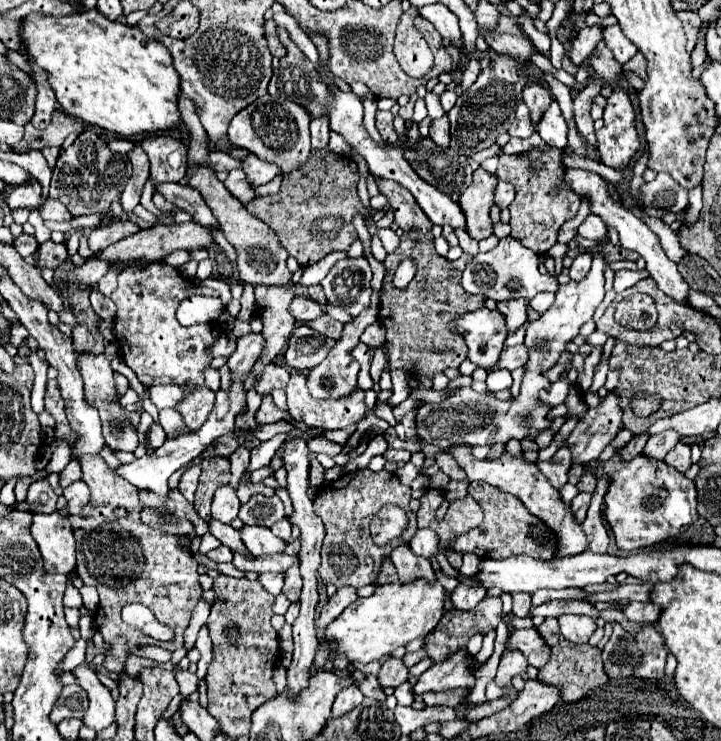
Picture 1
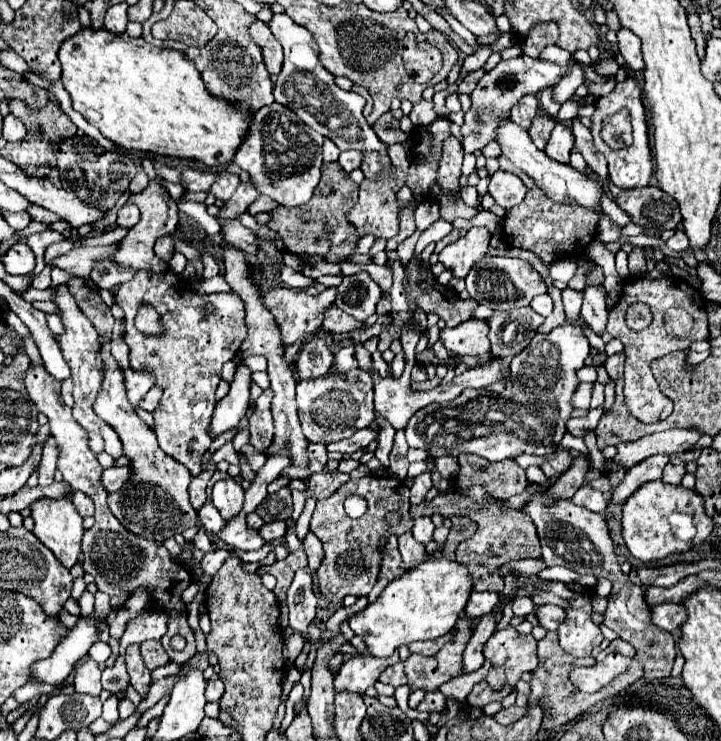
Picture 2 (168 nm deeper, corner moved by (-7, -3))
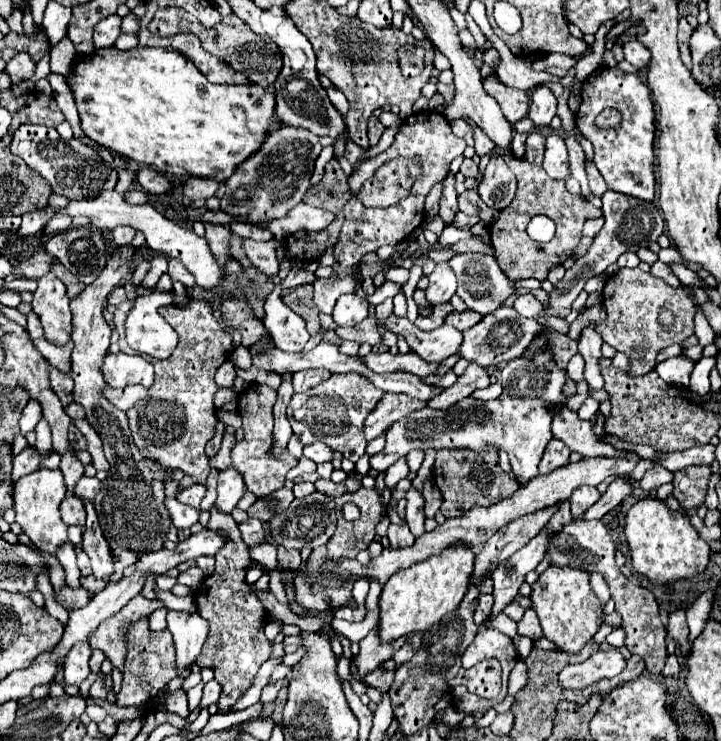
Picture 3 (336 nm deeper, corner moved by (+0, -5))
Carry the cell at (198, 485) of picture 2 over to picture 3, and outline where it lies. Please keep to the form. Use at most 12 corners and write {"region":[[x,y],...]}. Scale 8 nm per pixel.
{"region":[[187,487],[177,499],[185,505],[199,507],[205,487]]}

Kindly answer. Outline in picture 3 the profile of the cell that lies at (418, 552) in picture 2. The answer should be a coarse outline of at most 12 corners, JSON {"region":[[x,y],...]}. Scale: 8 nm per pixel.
{"region":[[407,523],[389,525],[387,537],[393,549],[413,545]]}

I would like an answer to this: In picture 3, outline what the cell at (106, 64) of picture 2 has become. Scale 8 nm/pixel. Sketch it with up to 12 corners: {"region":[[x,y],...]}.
{"region":[[97,49],[81,129],[159,173],[223,183],[281,121],[173,49]]}

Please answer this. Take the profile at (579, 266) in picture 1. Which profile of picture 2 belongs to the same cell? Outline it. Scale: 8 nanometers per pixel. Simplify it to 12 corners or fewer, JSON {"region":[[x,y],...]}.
{"region":[[602,285],[584,287],[580,315],[604,333],[608,309]]}

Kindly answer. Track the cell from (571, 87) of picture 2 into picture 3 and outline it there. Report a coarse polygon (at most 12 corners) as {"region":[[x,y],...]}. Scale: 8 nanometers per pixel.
{"region":[[547,87],[533,91],[527,117],[549,127],[557,109]]}

